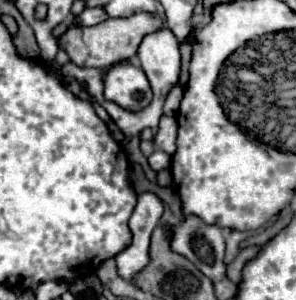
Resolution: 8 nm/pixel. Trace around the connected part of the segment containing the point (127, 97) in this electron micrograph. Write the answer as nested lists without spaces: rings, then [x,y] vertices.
[[[116,62],[102,74],[104,98],[116,102],[124,110],[138,112],[152,100],[152,90],[146,74],[134,62]]]

